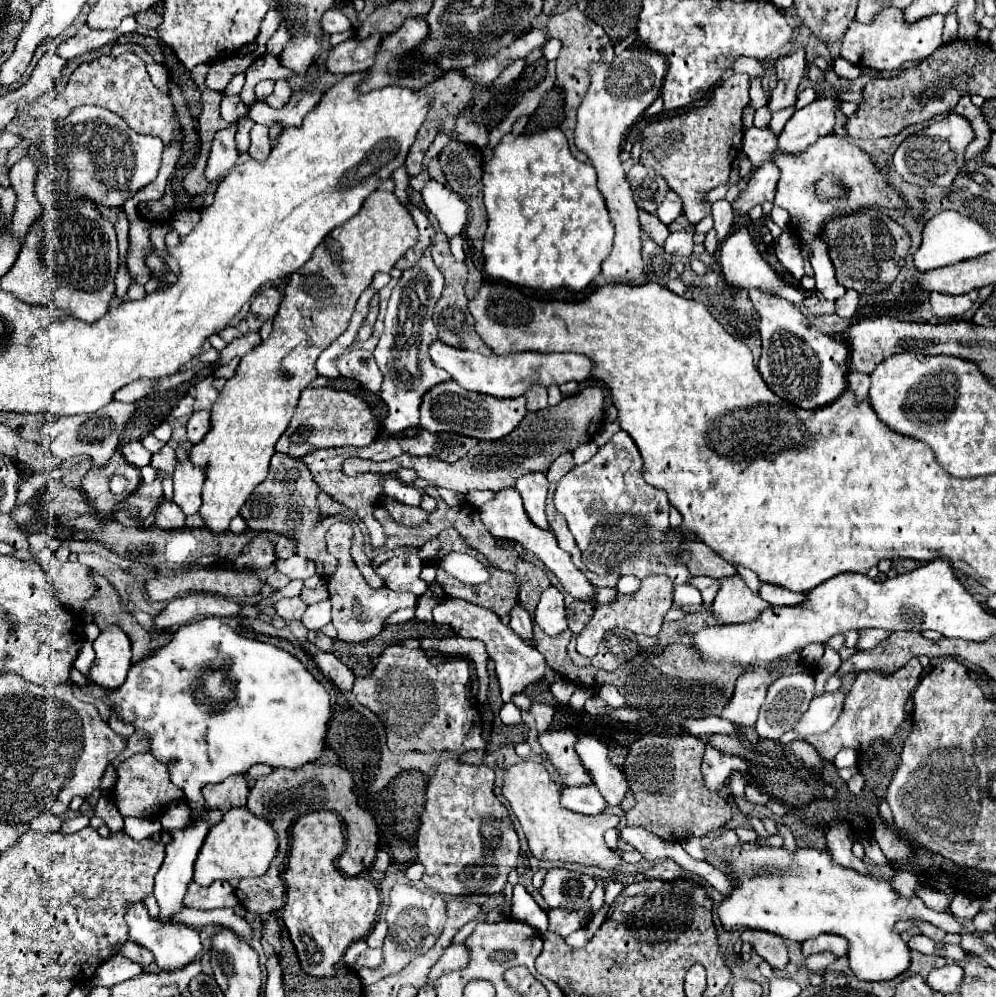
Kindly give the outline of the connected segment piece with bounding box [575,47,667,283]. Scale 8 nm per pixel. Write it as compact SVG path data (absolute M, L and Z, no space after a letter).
M643 47L625 49L621 55L613 59L611 65L595 65L591 69L591 87L583 97L583 103L577 111L577 127L575 127L575 145L591 159L597 169L597 187L605 197L607 211L615 225L613 249L609 257L603 261L601 275L609 281L629 283L643 275L643 259L641 259L641 225L639 225L639 209L633 201L631 187L627 183L619 153L625 131L637 121L637 117L659 97L663 77L667 65L665 57Z

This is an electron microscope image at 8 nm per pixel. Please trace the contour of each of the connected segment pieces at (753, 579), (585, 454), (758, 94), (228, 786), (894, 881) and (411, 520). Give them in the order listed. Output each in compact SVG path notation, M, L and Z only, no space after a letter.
M733 564L738 574L744 579L746 585L754 592L759 591L760 581L758 576L748 568L744 568L739 564Z
M589 441L589 443L583 443L583 445L579 445L575 451L573 451L573 457L575 457L575 465L579 465L579 463L587 463L595 453L597 453L597 445L593 443L593 441Z
M757 79L753 81L753 85L751 85L751 89L749 89L749 97L751 97L749 105L757 107L757 109L761 109L761 107L767 103L765 93L763 93L763 89L761 89L761 81L757 81Z
M231 775L223 783L207 785L203 789L203 795L209 809L221 809L223 813L227 813L233 807L241 807L247 803L247 779L245 775Z
M895 871L891 875L891 885L893 885L893 889L899 895L903 895L903 897L915 897L913 889L919 887L919 885L923 885L923 881L917 875L909 873L909 871Z
M391 497L383 499L383 507L393 517L393 521L397 521L397 523L401 523L405 527L419 527L419 525L423 525L427 521L427 513L421 507L401 505Z

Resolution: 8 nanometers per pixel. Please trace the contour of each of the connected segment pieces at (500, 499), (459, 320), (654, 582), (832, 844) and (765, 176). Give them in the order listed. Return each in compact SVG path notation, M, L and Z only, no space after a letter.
M503 489L503 491L497 491L497 497L495 501L489 501L485 503L481 509L479 509L479 515L481 515L481 521L483 525L489 529L489 533L495 537L495 539L505 539L505 541L515 541L515 543L521 543L527 551L535 553L535 557L539 561L545 563L545 567L549 571L555 573L555 577L559 579L559 583L563 585L563 589L573 595L575 599L587 599L595 587L587 581L587 577L573 565L571 557L555 543L555 535L551 531L543 531L539 529L537 525L531 525L529 523L529 517L523 509L523 501L521 501L521 495L515 491L515 489Z
M437 241L433 243L431 247L431 257L437 265L437 269L443 273L445 277L445 289L443 289L443 295L441 299L437 301L435 305L435 311L433 311L433 319L435 319L435 325L437 325L437 331L439 331L439 341L451 345L451 347L461 347L461 349L467 349L467 351L477 351L477 353L483 353L483 355L491 355L493 351L481 341L481 337L475 333L473 329L473 317L467 309L467 297L465 297L465 291L463 291L463 283L467 279L467 269L465 269L465 263L459 263L455 261L455 257L451 255L449 251L449 243L447 241Z
M651 575L641 581L641 589L635 595L617 595L617 599L611 605L597 605L593 619L587 623L587 627L577 635L577 651L585 657L593 657L597 653L597 645L603 639L603 635L609 629L623 627L633 633L643 633L649 637L655 637L661 631L663 615L671 609L671 591L673 583L665 575Z
M827 823L825 837L827 837L827 849L831 851L831 857L833 857L835 863L867 873L865 863L861 859L857 859L851 851L853 837L851 837L849 825L845 825L845 823Z
M767 161L757 173L751 175L745 191L741 191L741 195L731 203L733 211L739 215L747 215L755 205L773 201L777 179L779 179L779 169L771 161Z

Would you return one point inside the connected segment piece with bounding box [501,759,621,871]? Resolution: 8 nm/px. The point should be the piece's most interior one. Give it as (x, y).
(554, 834)

